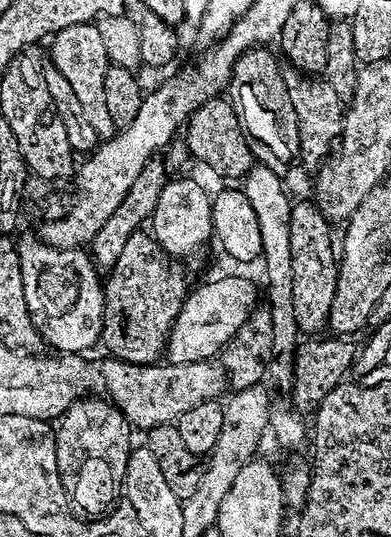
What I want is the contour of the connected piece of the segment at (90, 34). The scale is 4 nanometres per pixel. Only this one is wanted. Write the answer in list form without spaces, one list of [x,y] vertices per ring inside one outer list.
[[[96,23],[67,26],[55,33],[51,43],[53,43],[51,63],[67,78],[67,81],[71,82],[71,87],[75,90],[88,121],[101,138],[113,136],[115,126],[111,122],[111,110],[107,110],[107,97],[103,95],[103,78],[111,61],[107,54],[107,46],[103,46],[103,34],[99,34]]]

